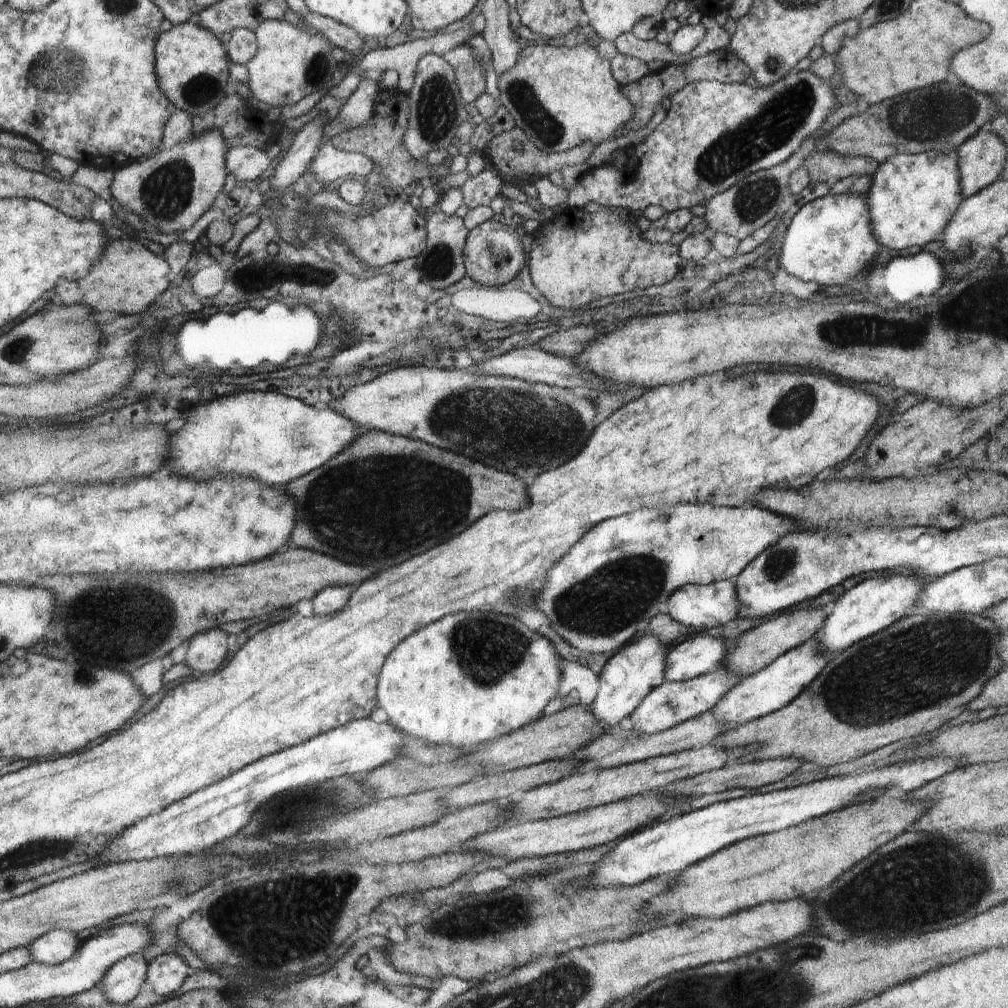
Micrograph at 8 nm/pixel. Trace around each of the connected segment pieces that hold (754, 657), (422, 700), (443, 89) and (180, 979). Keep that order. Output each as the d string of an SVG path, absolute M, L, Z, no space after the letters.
M810 607L798 608L792 612L784 612L770 620L764 620L760 626L752 628L736 638L735 648L729 653L726 665L740 678L754 675L755 672L762 671L763 668L774 663L779 656L799 647L807 640L814 639L823 630L827 616L828 608Z
M492 612L450 614L444 616L444 620L422 628L416 636L407 636L386 657L379 676L379 712L388 715L388 722L405 736L437 745L475 748L544 714L546 704L558 694L562 682L559 658L549 638L531 631L516 617L498 616Z
M430 53L420 58L408 96L411 118L404 136L404 146L415 160L423 159L423 156L431 154L432 150L446 150L451 145L456 128L471 118L457 86L455 69L443 55Z
M172 952L158 954L147 965L147 981L159 995L164 996L170 996L180 988L190 972L189 964Z

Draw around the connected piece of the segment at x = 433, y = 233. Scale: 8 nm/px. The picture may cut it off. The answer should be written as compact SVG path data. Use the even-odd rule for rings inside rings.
M442 211L430 214L427 224L428 236L427 248L420 255L415 257L415 267L422 270L423 280L430 283L434 289L446 290L447 286L458 282L466 270L465 244L470 230L468 230L462 217L458 215L448 216Z

